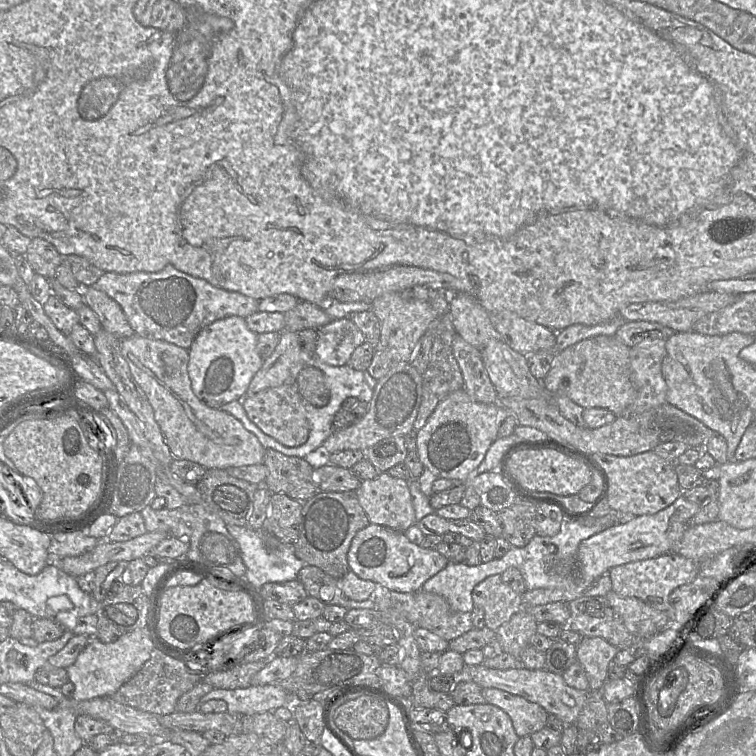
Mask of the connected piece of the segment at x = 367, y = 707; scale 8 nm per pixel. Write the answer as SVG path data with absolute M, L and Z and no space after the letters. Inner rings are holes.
M360 691L342 697L332 706L329 727L350 746L353 740L369 740L381 735L388 719L387 702L375 694Z

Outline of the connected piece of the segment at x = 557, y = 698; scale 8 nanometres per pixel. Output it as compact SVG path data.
M464 664L464 670L460 676L472 680L481 688L497 688L534 702L545 709L548 714L553 714L558 717L565 725L575 723L586 702L587 691L580 691L570 687L565 683L561 675L545 669L529 670L517 666L500 670L485 667L482 664L473 666L465 666Z

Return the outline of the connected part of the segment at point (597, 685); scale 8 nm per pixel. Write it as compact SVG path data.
M582 637L577 644L577 660L585 669L590 691L602 689L608 666L617 652L617 647L600 637Z

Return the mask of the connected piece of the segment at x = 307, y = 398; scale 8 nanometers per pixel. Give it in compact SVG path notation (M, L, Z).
M305 366L296 379L297 389L305 402L315 407L324 407L330 400L330 389L321 370Z

